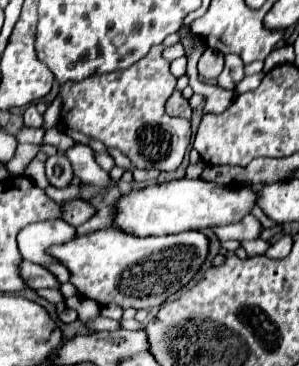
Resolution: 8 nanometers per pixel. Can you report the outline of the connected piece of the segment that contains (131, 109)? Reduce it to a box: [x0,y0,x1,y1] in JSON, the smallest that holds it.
[59,44,191,170]

